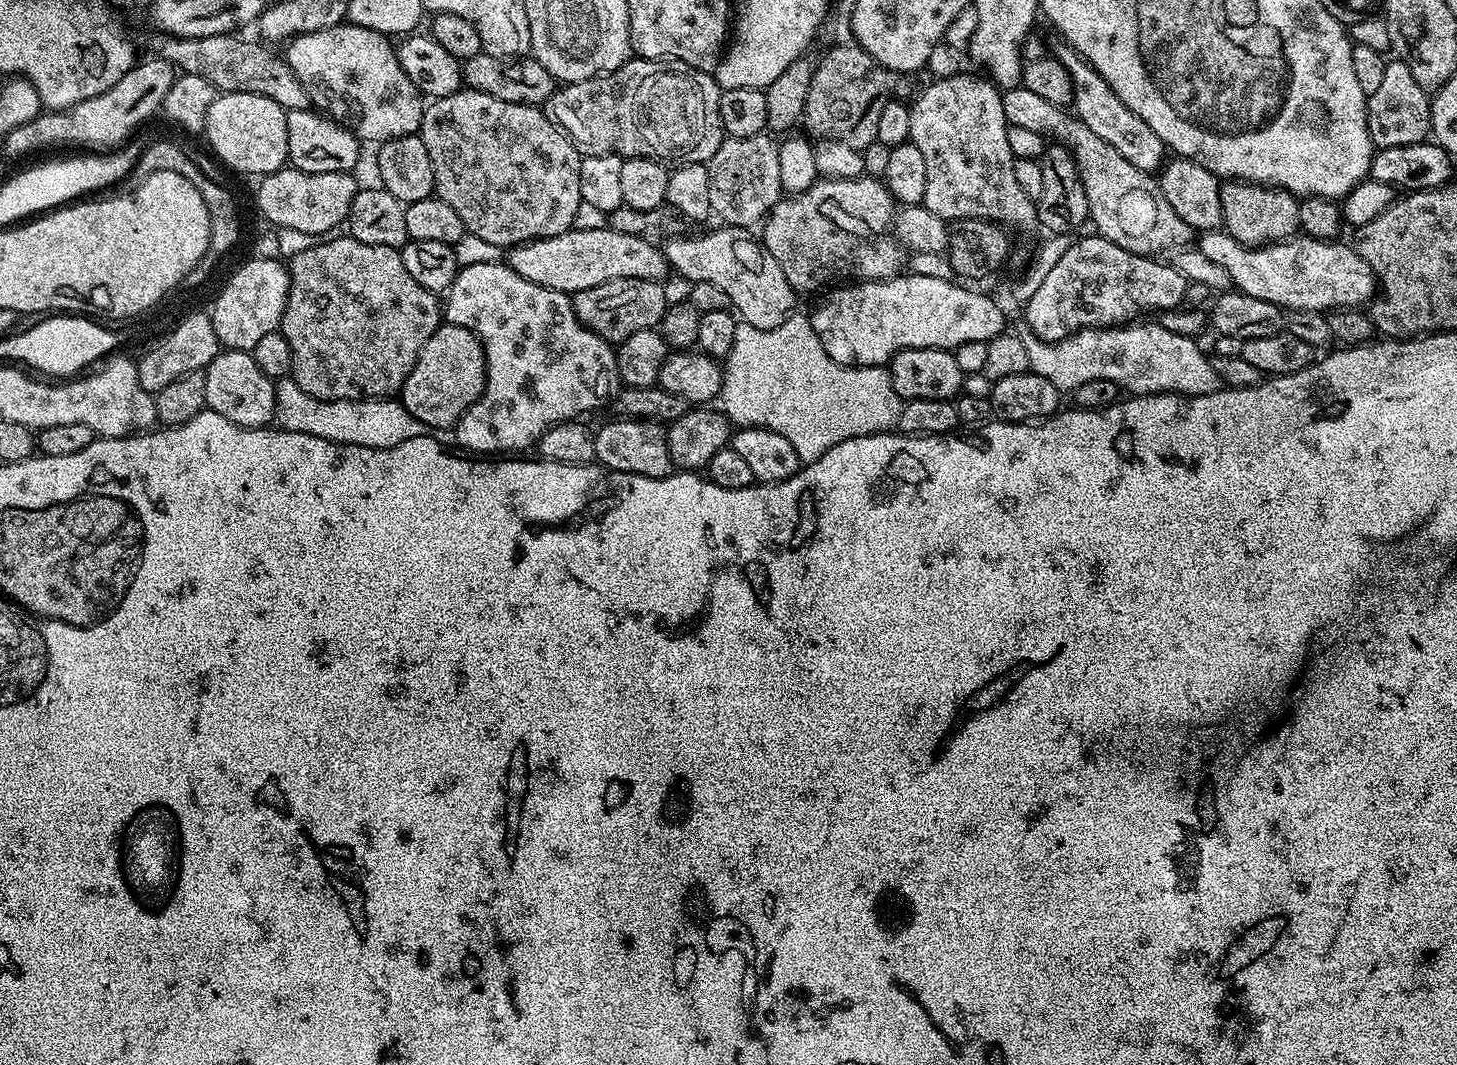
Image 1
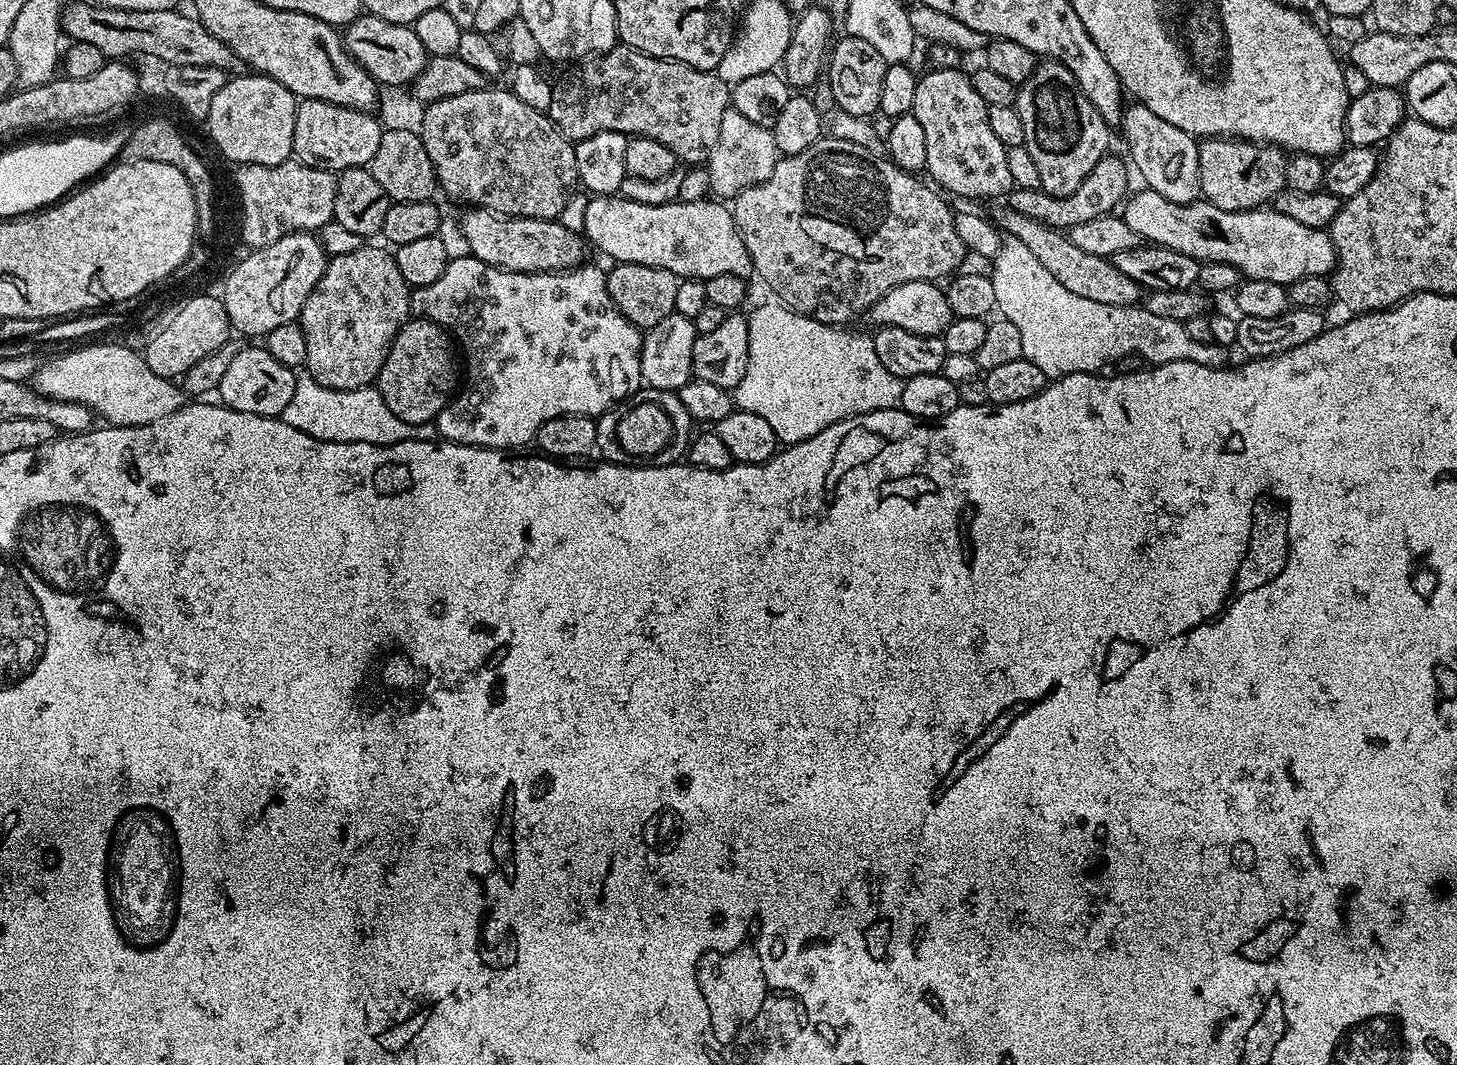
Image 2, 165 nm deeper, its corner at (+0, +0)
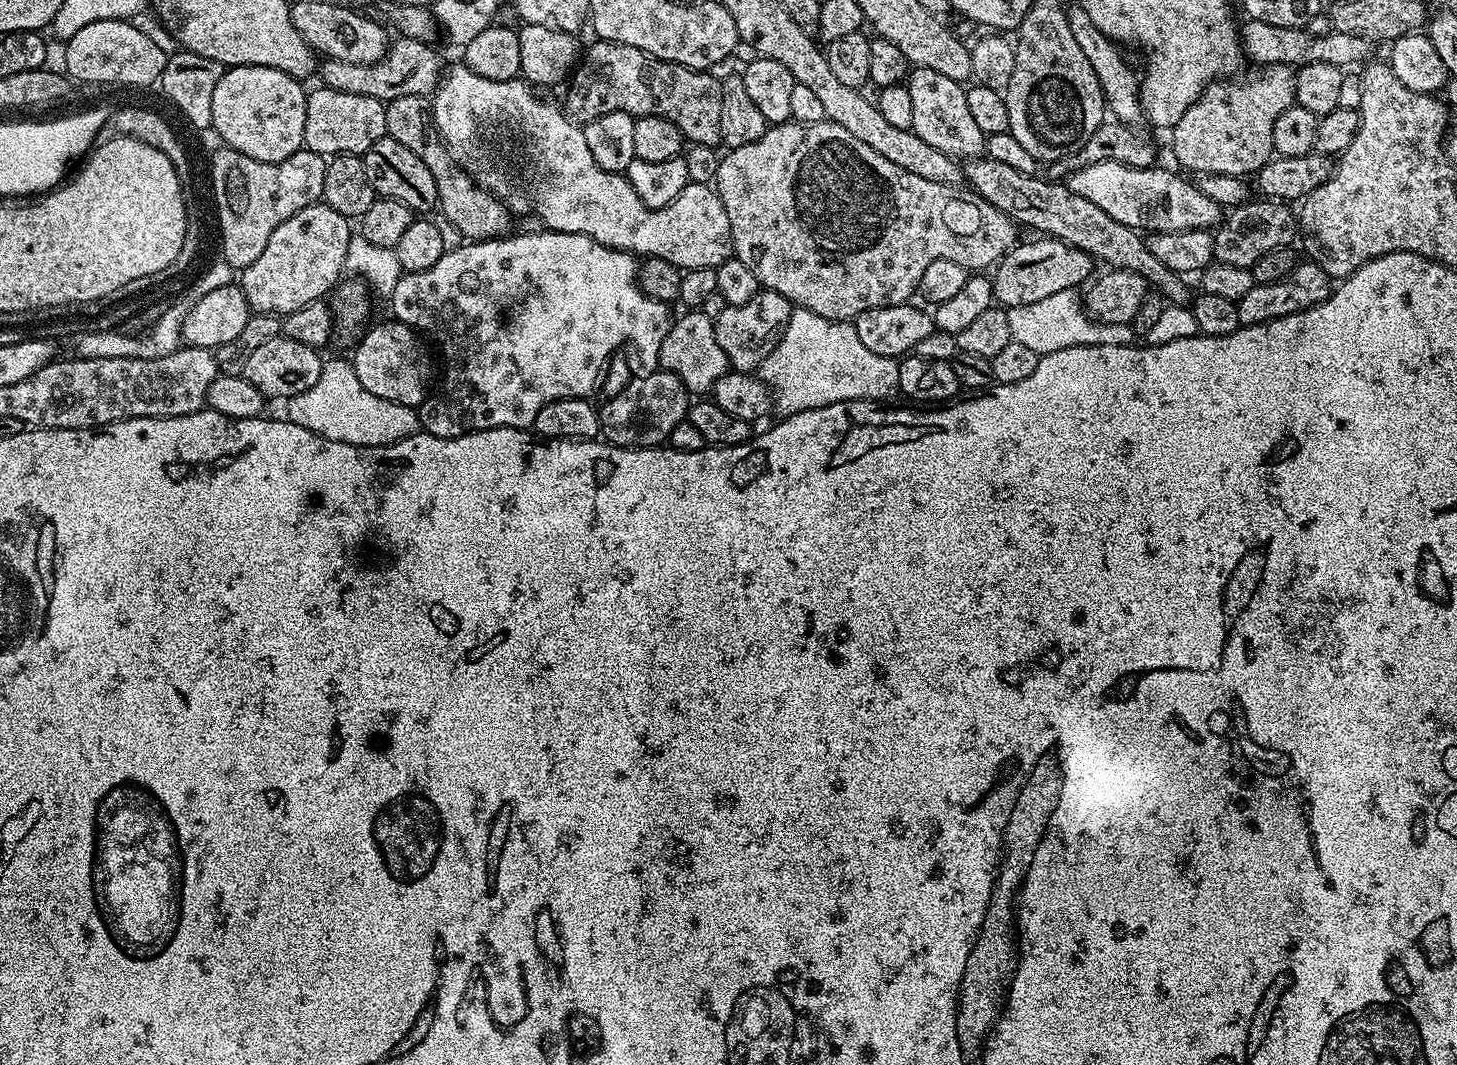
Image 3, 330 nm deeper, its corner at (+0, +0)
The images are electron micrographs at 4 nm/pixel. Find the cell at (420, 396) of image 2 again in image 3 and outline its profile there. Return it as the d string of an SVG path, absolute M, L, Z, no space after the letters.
M388 318L385 324L374 324L354 345L356 353L352 356L351 375L356 376L370 394L419 409L420 403L429 395L428 379L432 376L432 360L424 349L425 341L395 318Z

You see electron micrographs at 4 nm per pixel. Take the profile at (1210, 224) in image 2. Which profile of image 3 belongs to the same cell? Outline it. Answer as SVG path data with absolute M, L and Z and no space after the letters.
M1111 160L1098 162L1067 177L1066 183L1074 194L1082 194L1094 206L1106 210L1114 222L1130 226L1141 233L1181 232L1182 230L1215 229L1222 219L1222 209L1192 181L1183 180L1161 166L1135 168Z

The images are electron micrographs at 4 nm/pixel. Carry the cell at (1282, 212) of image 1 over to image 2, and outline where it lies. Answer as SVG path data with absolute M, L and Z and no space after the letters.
M1208 138L1200 144L1200 191L1203 199L1218 206L1218 210L1244 212L1247 208L1263 208L1271 205L1285 188L1286 156L1281 149L1239 138Z

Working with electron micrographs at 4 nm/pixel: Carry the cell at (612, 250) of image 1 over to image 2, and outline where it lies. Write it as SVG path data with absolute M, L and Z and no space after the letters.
M469 207L465 216L459 217L466 240L470 242L472 255L495 268L507 272L566 272L585 263L586 240L579 231L571 232L560 220L539 220L521 216L498 216L485 208Z

